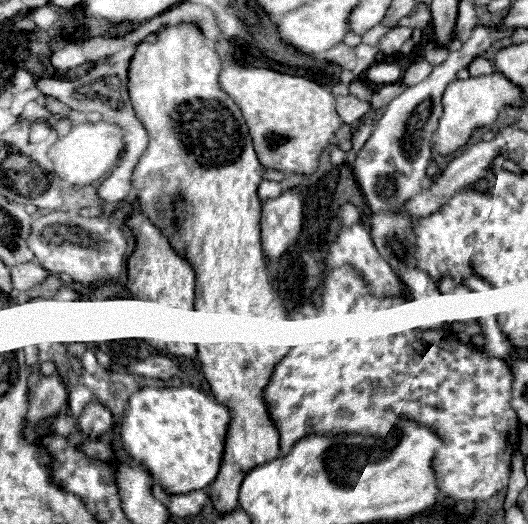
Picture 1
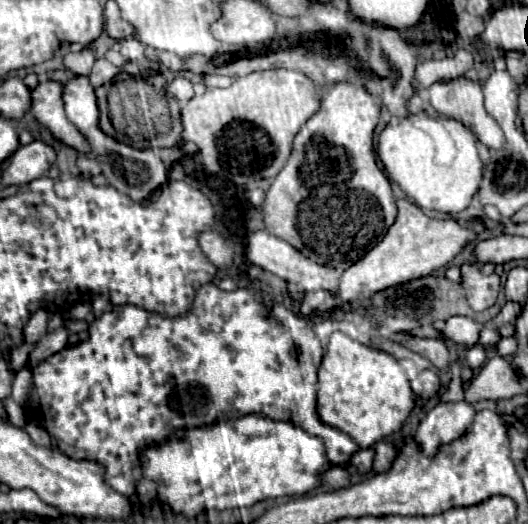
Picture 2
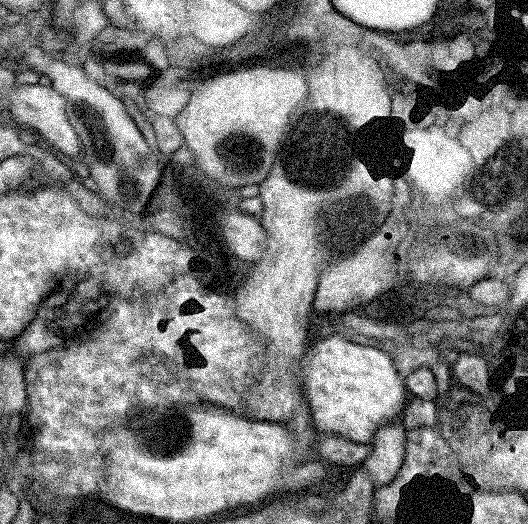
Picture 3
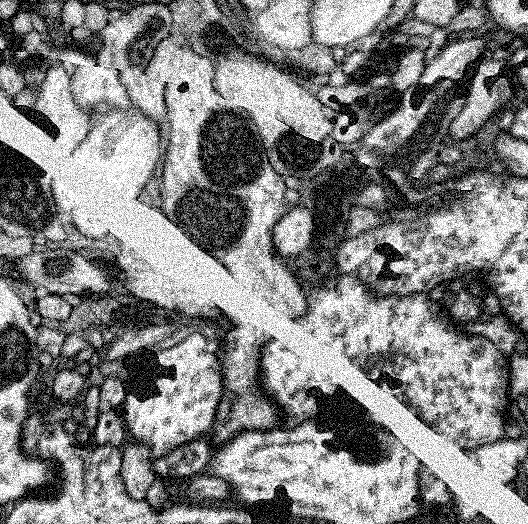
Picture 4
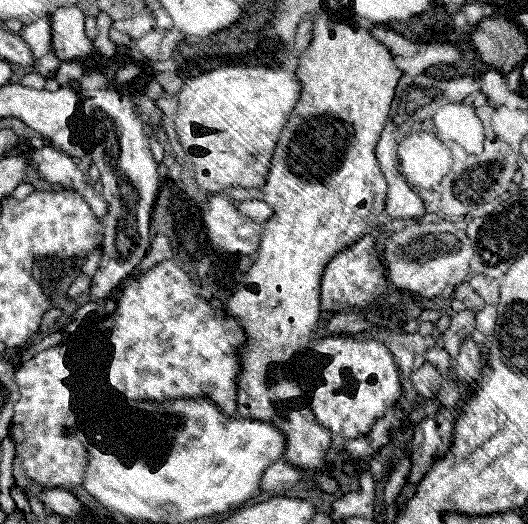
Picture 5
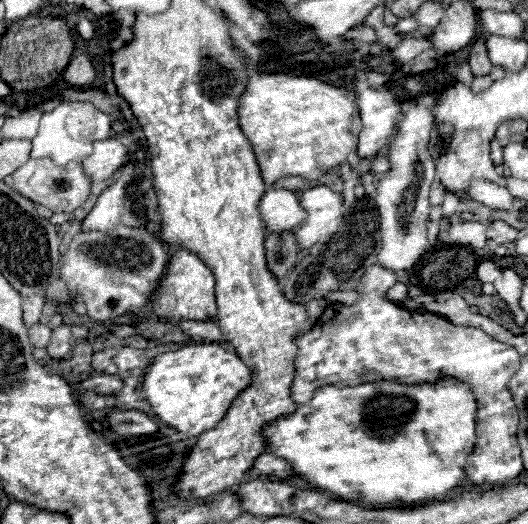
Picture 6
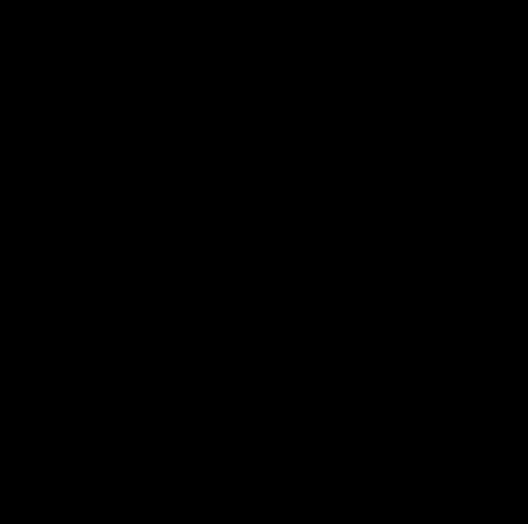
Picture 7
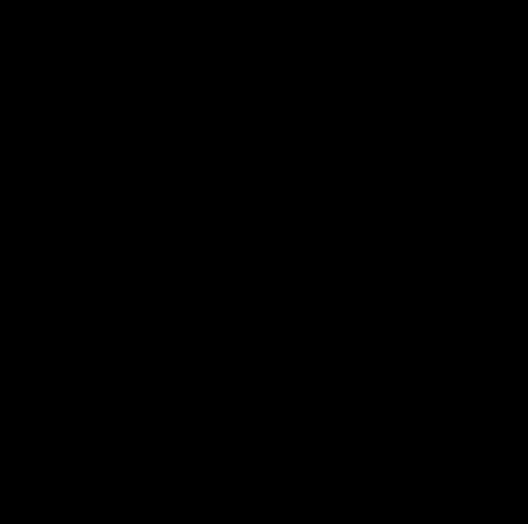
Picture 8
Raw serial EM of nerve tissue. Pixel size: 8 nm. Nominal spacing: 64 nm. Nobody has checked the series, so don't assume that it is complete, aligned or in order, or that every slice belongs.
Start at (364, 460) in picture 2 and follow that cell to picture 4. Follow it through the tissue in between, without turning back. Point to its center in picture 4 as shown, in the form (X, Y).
(157, 495)

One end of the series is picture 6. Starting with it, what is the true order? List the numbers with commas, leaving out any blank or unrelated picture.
6, 5, 1, 3, 4, 2

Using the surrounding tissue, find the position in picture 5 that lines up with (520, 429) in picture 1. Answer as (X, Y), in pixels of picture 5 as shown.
(13, 423)

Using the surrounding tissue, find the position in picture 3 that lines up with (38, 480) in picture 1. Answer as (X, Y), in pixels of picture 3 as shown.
(476, 445)

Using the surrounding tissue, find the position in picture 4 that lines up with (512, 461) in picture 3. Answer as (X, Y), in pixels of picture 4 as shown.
(21, 479)

